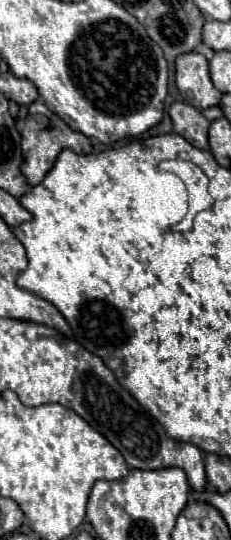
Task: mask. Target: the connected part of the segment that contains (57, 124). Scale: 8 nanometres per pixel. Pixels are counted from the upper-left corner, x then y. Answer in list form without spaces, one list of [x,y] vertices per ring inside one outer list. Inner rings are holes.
[[[35,101],[35,103],[29,105],[29,115],[25,119],[25,129],[23,129],[23,135],[21,135],[21,149],[23,149],[21,171],[27,177],[29,185],[39,185],[45,179],[45,175],[55,165],[55,159],[63,149],[71,149],[77,155],[87,155],[87,153],[93,151],[89,137],[85,137],[79,131],[73,131],[43,101]]]

